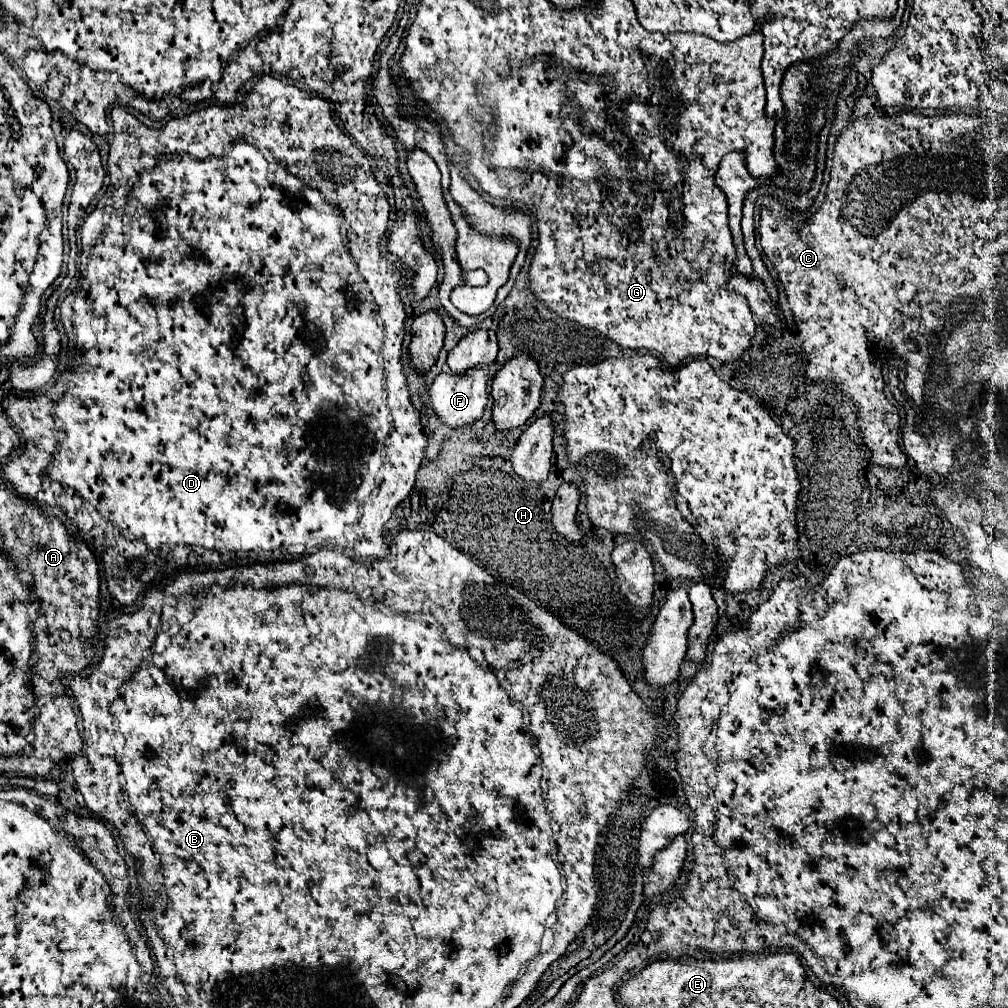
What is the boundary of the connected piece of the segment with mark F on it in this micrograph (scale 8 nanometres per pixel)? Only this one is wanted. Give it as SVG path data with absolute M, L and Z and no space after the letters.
M469 368L465 374L453 374L453 372L441 372L433 384L429 386L431 394L431 404L433 410L441 416L441 420L451 426L451 428L461 428L471 424L473 420L481 418L483 408L487 406L489 400L489 390L487 390L487 374L483 368Z

